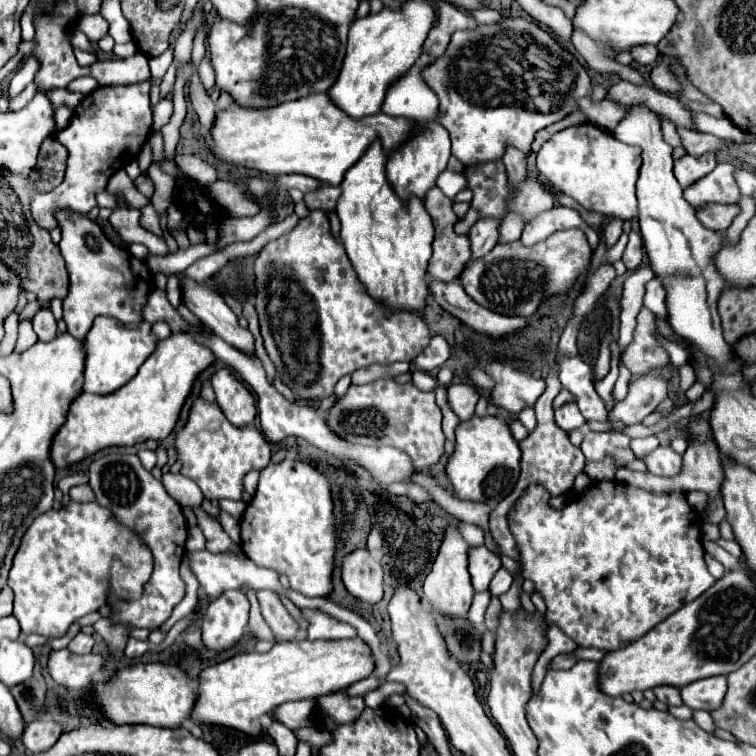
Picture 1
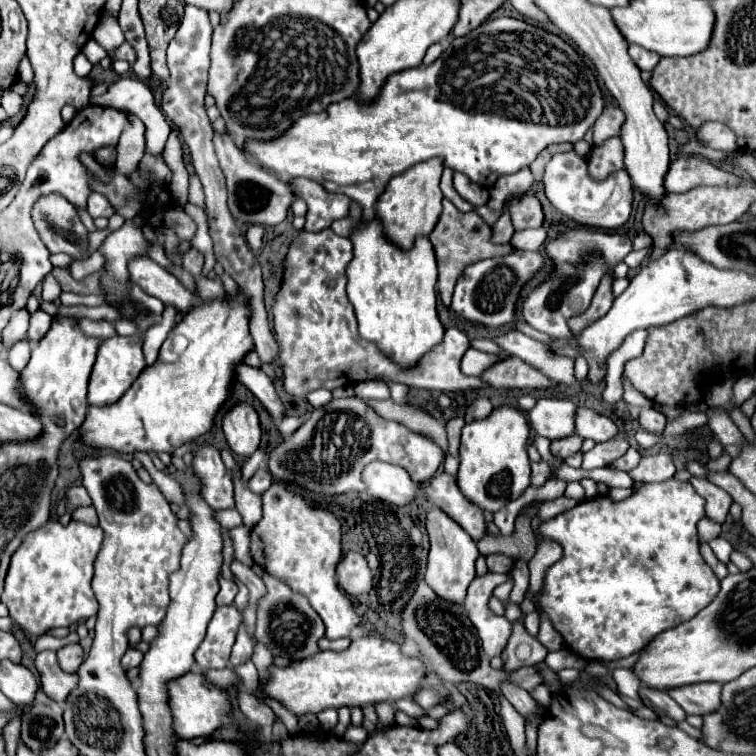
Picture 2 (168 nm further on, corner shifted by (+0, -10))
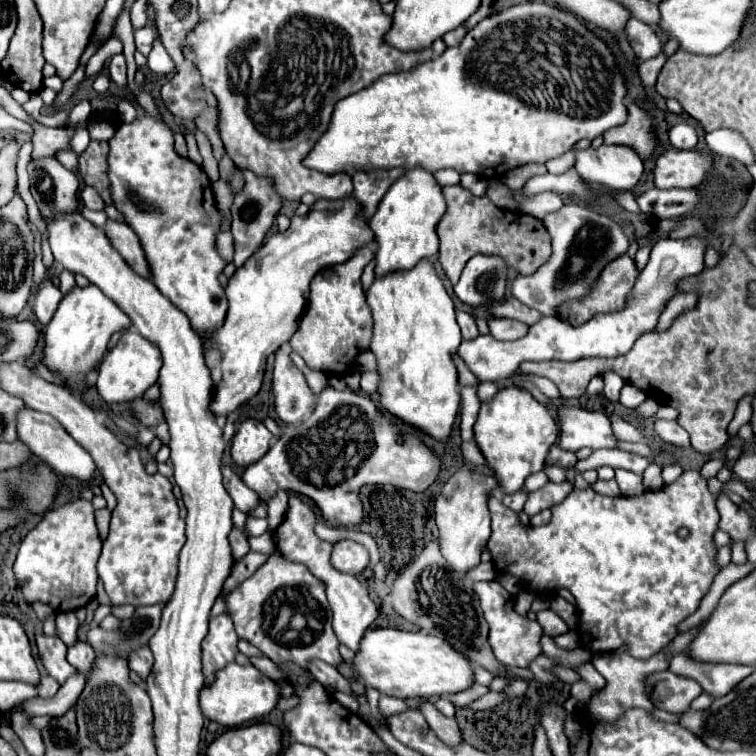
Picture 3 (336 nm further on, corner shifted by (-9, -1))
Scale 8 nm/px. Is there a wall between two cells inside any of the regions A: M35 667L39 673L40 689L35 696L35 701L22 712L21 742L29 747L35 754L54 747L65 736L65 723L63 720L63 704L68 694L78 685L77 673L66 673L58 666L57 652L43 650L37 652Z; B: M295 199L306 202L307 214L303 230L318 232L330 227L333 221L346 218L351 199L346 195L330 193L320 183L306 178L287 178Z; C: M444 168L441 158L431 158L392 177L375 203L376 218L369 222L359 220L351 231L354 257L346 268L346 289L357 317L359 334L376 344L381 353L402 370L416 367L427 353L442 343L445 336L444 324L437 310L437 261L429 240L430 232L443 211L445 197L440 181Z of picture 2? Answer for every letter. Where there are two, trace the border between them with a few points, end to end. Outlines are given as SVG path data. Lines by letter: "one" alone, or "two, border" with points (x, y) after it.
A: two, border (40, 688), (47, 696), (61, 705)
B: one
C: two, border (376, 217), (382, 227), (383, 234), (403, 250), (410, 248), (419, 236), (428, 238)

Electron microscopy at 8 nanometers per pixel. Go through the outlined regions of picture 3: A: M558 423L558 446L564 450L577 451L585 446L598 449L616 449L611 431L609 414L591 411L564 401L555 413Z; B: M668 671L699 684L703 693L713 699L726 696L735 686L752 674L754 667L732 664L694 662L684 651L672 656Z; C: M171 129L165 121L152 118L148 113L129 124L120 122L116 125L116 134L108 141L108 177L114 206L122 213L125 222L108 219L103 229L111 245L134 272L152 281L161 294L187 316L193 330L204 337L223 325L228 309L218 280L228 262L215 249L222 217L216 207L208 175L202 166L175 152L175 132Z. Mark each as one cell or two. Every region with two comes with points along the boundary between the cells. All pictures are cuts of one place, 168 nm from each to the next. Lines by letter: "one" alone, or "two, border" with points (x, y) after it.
A: one
B: one
C: two, border (124, 222), (137, 235), (145, 251), (153, 275), (152, 280)

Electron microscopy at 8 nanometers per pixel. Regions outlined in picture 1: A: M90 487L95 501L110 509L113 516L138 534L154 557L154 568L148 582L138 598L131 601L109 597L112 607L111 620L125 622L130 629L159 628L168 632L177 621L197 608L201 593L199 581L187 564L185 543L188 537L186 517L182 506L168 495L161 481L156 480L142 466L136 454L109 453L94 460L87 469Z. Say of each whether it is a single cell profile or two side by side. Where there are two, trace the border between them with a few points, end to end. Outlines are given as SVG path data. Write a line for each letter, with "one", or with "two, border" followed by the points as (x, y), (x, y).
A: two, border (185, 554), (179, 567), (184, 583), (183, 596), (158, 627)

